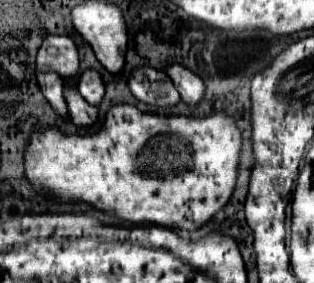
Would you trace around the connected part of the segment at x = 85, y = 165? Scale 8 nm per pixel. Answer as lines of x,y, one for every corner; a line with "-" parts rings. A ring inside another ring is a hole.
114,105
98,133
78,137
64,135
58,129
44,129
32,135
26,153
26,175
36,191
50,191
58,201
86,201
130,223
158,223
194,231
214,217
230,199
240,157
240,133
232,119
224,113
206,117
156,115
144,113
134,105

